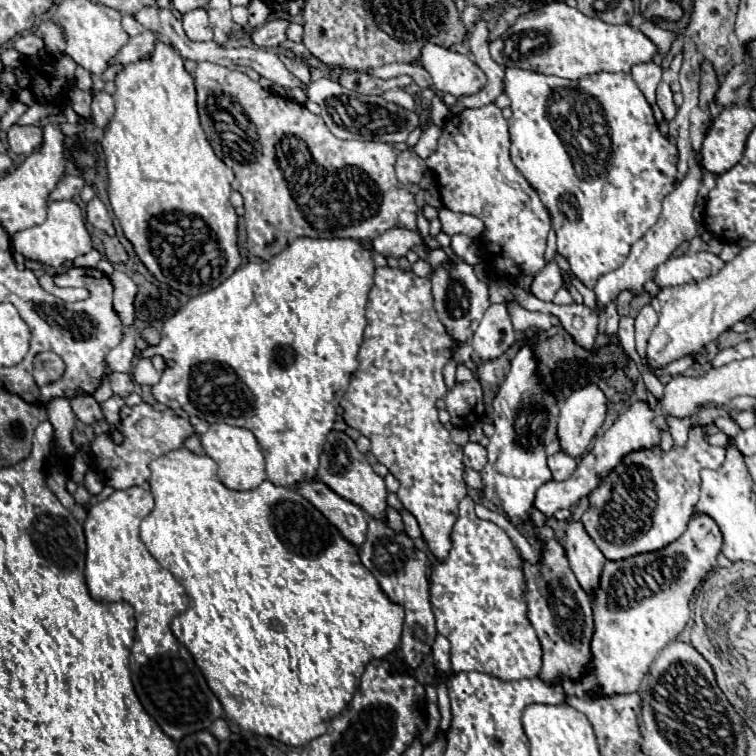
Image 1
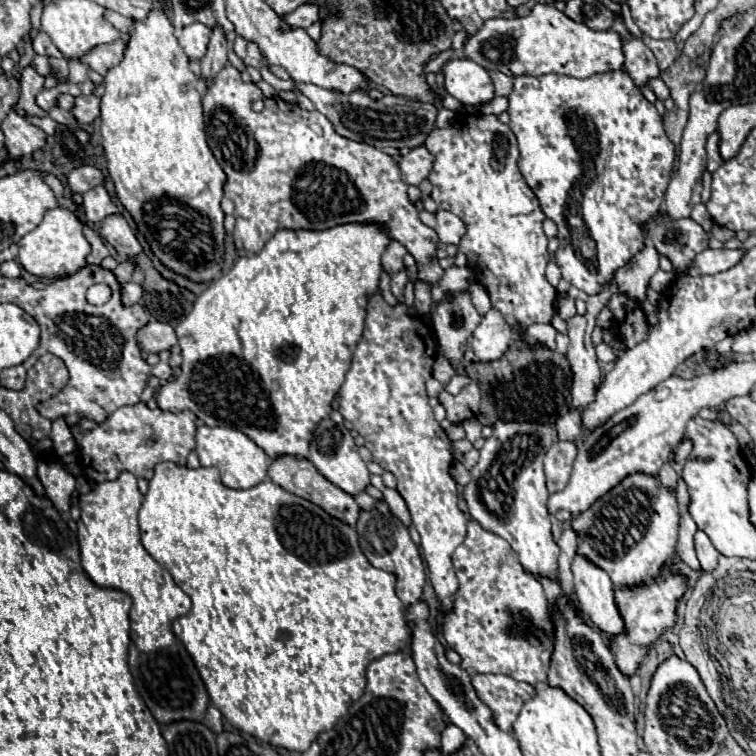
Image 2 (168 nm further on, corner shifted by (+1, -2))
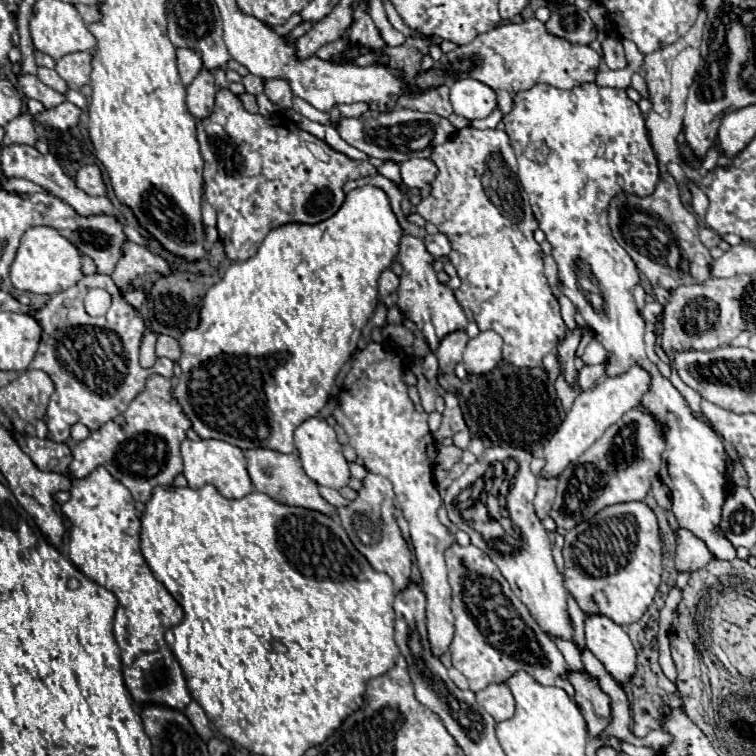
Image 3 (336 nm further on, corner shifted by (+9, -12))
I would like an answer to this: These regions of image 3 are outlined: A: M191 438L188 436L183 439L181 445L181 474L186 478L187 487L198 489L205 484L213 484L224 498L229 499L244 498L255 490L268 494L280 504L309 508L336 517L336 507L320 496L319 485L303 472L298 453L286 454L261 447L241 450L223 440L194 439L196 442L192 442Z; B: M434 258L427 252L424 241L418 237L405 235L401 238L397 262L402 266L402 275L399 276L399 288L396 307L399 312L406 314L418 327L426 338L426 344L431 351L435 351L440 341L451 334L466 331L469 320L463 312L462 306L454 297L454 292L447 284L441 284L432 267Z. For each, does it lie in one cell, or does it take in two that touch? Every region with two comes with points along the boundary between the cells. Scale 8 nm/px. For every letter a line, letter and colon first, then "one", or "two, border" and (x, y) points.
A: two, border (243, 450), (247, 474), (252, 481), (254, 489)
B: one

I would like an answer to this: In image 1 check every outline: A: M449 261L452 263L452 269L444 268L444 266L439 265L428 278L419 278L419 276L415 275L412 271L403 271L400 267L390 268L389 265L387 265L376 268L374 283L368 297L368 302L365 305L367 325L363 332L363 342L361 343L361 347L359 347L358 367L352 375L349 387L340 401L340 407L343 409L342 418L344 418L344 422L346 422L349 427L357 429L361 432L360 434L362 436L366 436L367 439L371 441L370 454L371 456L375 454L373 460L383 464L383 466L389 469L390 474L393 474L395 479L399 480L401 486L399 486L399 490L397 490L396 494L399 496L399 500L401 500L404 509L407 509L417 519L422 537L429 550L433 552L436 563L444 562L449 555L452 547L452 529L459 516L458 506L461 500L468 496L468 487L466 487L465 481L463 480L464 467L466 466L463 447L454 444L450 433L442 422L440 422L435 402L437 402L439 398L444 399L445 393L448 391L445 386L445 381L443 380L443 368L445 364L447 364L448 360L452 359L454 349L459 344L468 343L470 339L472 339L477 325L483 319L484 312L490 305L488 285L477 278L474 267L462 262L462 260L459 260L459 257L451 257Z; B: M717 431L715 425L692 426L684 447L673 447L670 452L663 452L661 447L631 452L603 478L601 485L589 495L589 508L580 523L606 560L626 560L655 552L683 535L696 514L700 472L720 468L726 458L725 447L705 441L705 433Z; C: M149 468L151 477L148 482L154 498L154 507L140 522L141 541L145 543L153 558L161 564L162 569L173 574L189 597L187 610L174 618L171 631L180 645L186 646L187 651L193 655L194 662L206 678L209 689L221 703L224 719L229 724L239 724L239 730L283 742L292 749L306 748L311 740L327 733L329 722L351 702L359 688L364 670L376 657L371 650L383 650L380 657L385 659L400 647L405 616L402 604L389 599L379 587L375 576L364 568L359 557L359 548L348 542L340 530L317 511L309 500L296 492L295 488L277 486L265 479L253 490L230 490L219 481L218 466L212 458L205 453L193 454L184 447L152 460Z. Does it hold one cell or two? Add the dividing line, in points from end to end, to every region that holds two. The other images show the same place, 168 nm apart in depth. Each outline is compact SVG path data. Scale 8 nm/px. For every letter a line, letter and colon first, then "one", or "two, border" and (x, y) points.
A: two, border (430, 277), (434, 312), (457, 345)
B: one
C: one

